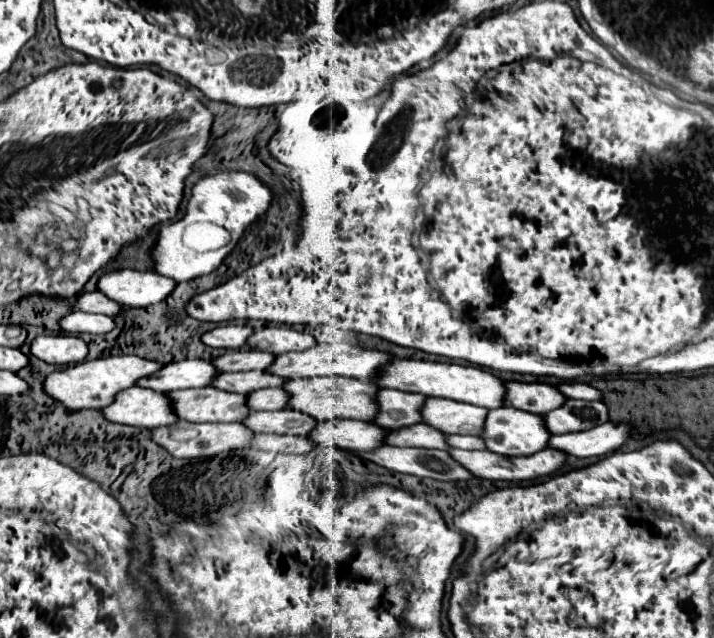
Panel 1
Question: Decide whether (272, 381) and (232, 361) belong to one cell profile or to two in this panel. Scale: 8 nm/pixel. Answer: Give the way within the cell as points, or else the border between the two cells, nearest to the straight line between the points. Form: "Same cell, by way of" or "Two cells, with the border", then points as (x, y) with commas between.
Two cells, with the border (219, 373), (245, 372), (254, 370), (262, 372), (266, 371)

